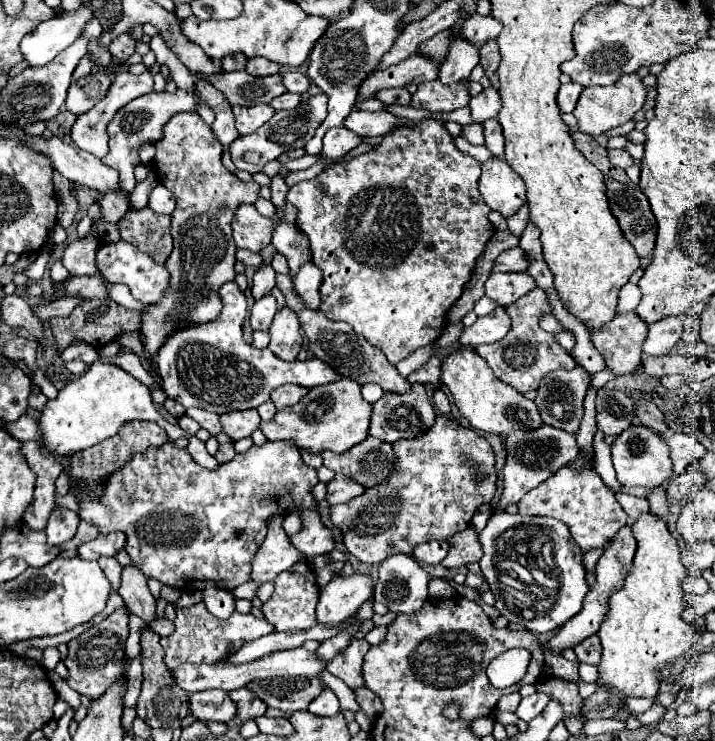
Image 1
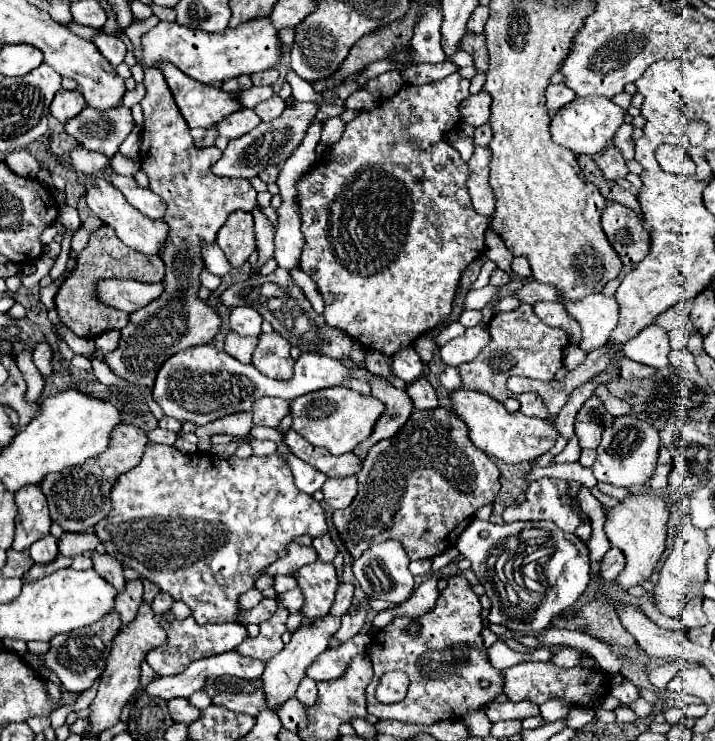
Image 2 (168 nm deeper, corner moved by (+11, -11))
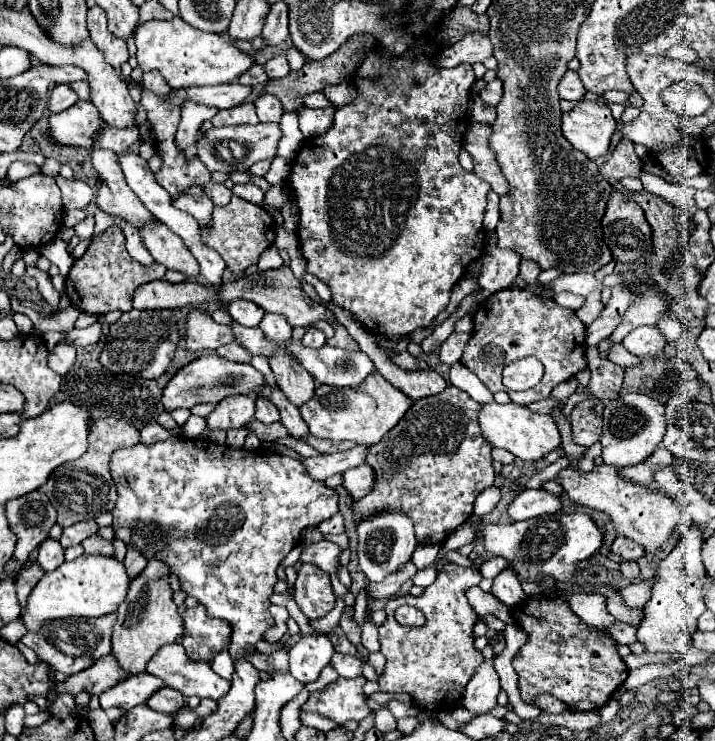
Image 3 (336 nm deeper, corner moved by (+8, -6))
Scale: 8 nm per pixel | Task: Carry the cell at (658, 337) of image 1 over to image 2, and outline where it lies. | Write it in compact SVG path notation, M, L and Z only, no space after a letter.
M656 324L646 326L644 332L628 340L622 350L622 354L628 356L630 360L636 360L652 368L668 366L668 352L670 352L668 332Z

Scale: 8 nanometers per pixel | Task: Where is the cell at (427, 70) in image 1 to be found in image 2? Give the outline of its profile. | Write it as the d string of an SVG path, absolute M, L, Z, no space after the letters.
M450 60L440 62L440 64L412 64L402 70L402 78L406 84L420 86L420 84L428 84L428 82L446 78L452 72L458 72L458 66Z

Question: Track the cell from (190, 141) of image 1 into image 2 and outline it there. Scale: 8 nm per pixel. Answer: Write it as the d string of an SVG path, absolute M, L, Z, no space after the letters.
M144 68L144 82L142 84L146 86L146 96L140 102L140 106L144 110L140 164L142 164L142 170L150 176L150 190L154 194L158 194L168 204L164 222L172 228L172 236L168 240L168 248L164 248L164 256L162 256L162 260L166 264L164 284L168 284L168 292L164 292L164 296L160 296L160 300L154 300L152 304L148 304L148 308L140 308L140 310L130 314L130 322L120 330L120 340L118 340L116 350L112 350L104 356L104 364L108 364L108 368L116 376L120 376L122 380L126 380L134 386L148 386L150 388L150 386L154 386L156 374L158 374L164 360L178 354L180 350L208 344L218 334L220 324L222 324L220 316L198 298L198 288L200 288L198 274L204 270L204 260L200 254L200 250L202 250L200 240L214 242L216 232L220 230L220 226L226 222L226 218L234 210L248 210L250 212L252 206L256 206L256 190L250 186L248 180L220 178L220 176L214 176L210 172L210 166L222 156L222 152L214 146L210 146L208 150L200 150L194 146L190 130L184 124L184 118L182 118L182 114L174 102L174 96L172 96L164 76L158 68Z

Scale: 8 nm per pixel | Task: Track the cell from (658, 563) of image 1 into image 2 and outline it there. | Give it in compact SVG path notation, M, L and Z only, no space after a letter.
M630 494L616 506L608 508L604 532L608 540L620 548L626 556L626 568L618 576L620 588L638 586L642 580L648 580L654 572L654 566L658 564L664 548L666 548L666 524L668 524L670 512L662 498L650 496L650 494Z

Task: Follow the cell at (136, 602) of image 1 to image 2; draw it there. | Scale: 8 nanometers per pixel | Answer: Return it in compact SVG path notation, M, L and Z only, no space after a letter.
M92 552L92 562L94 562L94 570L104 576L104 580L108 580L112 586L116 586L116 590L124 588L124 574L122 574L122 564L108 556L108 554L98 554Z

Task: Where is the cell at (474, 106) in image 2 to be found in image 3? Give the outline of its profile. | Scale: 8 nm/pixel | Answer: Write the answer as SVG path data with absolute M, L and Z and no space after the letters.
M495 79L495 81L487 83L487 85L485 85L477 95L483 99L483 103L487 103L487 105L495 107L495 105L499 103L501 95L503 95L503 85L501 85L501 81L499 81L499 79Z

